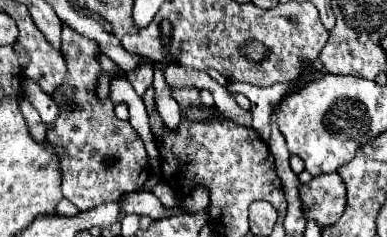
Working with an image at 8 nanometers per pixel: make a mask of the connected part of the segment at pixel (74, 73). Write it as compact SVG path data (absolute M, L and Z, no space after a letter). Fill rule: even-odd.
M63 25L61 53L67 63L67 77L53 93L53 99L62 106L62 111L55 123L47 125L46 140L61 159L63 197L77 205L79 211L87 211L101 203L119 201L125 193L141 189L151 167L141 137L127 121L115 117L115 103L109 97L97 97L97 79L101 73L97 43ZM67 103L74 103L76 107L65 108Z

